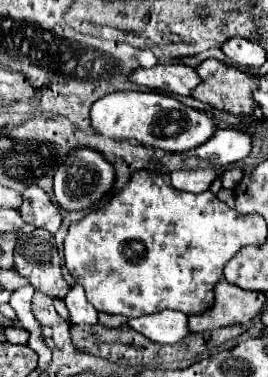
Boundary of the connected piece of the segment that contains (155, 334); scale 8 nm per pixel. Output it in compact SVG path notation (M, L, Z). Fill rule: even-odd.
M164 311L154 313L152 317L138 317L128 319L128 325L142 333L146 339L162 345L172 345L182 341L190 329L188 329L188 315L176 313L176 311Z

